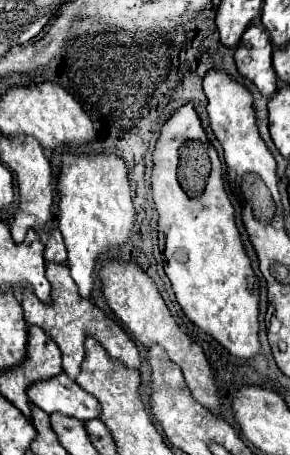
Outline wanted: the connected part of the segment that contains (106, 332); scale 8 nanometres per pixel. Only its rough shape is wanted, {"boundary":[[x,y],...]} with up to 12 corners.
{"boundary":[[47,265],[51,303],[21,291],[29,325],[41,327],[77,377],[83,341],[139,369],[137,345],[91,299],[79,295],[69,265]]}

